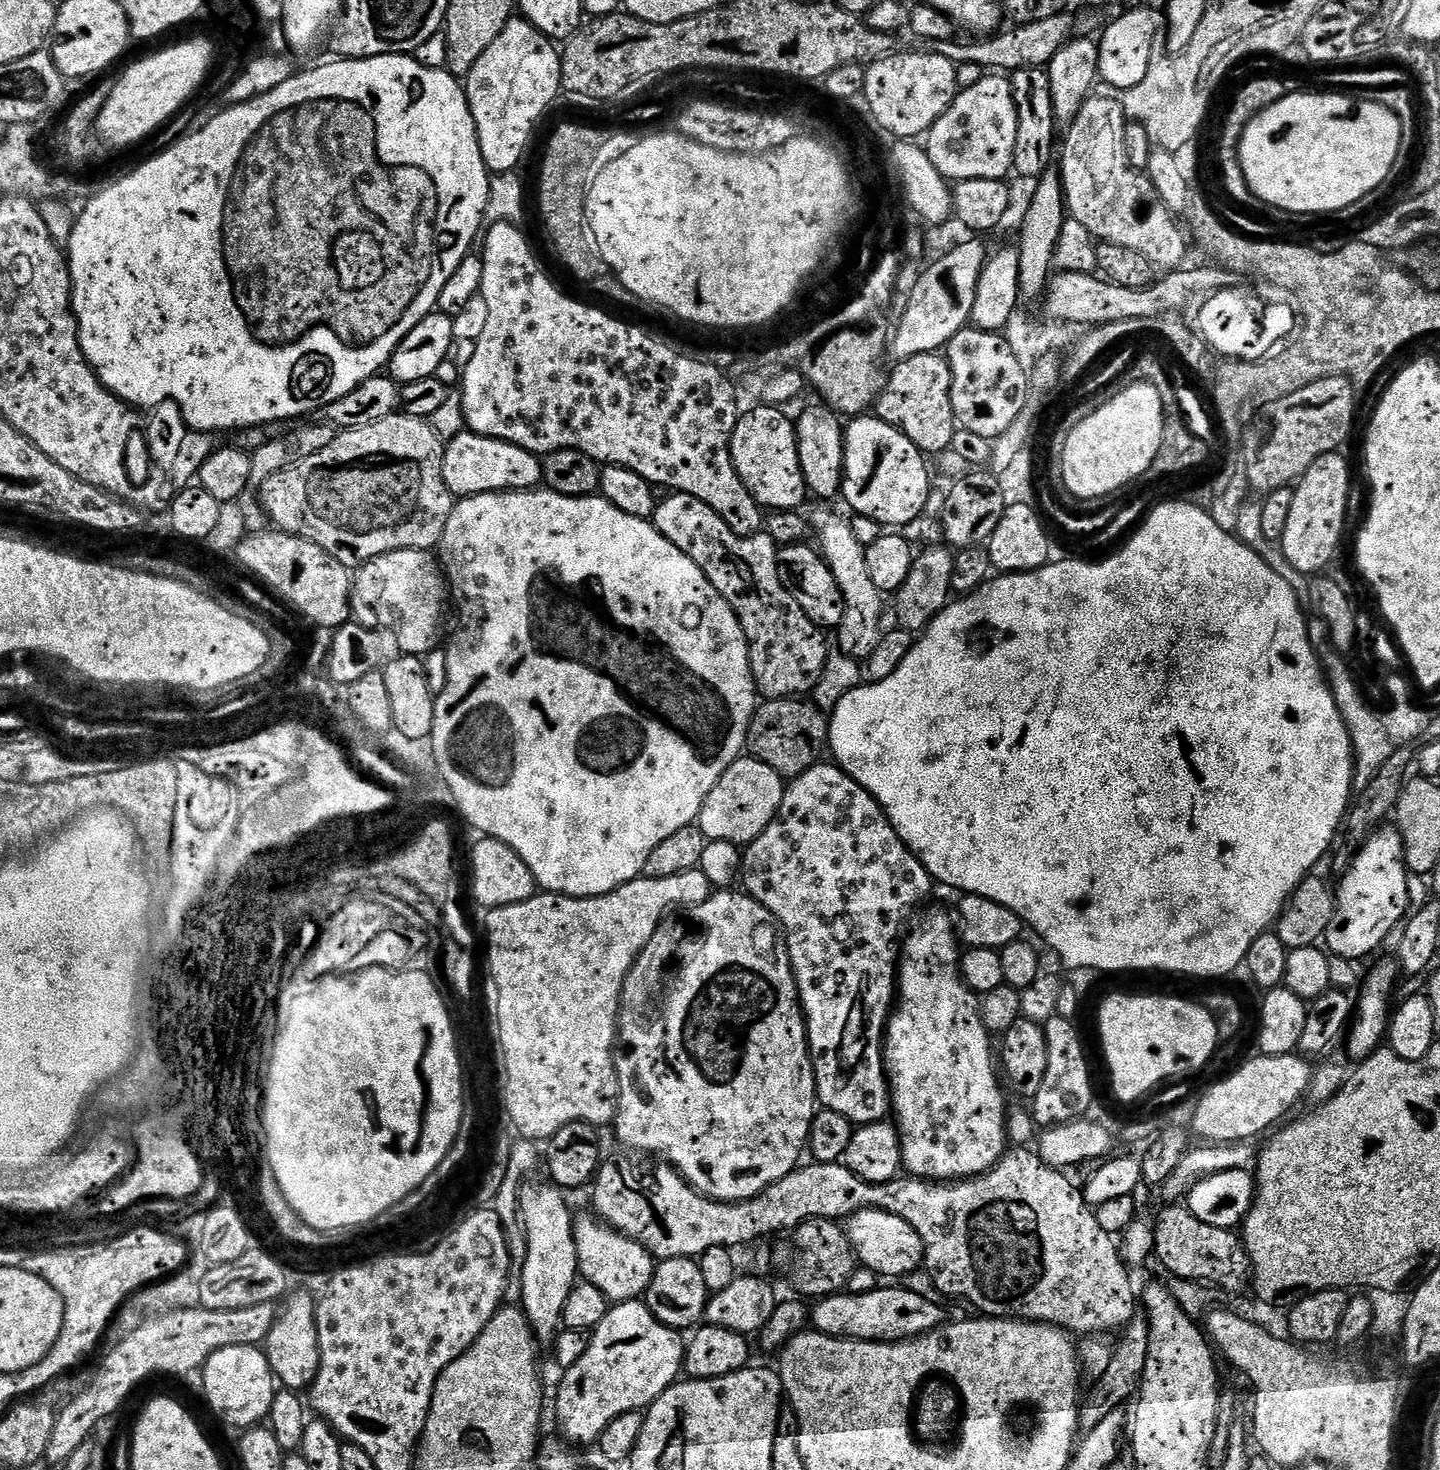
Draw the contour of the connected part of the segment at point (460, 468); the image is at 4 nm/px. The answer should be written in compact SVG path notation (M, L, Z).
M462 430L453 440L447 441L442 478L456 498L487 492L526 492L535 489L543 481L544 466L541 457L535 452L528 452L505 440Z

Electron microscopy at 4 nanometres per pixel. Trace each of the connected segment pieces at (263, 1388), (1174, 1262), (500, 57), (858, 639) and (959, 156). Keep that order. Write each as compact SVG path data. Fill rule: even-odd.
M226 1346L204 1363L204 1396L210 1407L216 1411L220 1420L233 1424L239 1430L255 1428L261 1422L267 1421L270 1406L278 1391L278 1381L268 1365L268 1357L259 1347Z
M1164 1206L1160 1217L1154 1220L1156 1230L1155 1254L1173 1276L1215 1285L1225 1293L1240 1292L1249 1287L1254 1276L1252 1259L1244 1248L1243 1239L1235 1231L1210 1226L1198 1218L1186 1206Z
M513 18L508 21L502 34L494 38L494 43L486 49L486 54L482 54L478 62L474 62L474 70L470 70L466 77L466 91L474 126L478 130L482 158L489 173L510 172L521 167L520 159L532 140L532 131L535 130L536 123L543 118L544 111L555 102L556 95L561 95L561 55L561 49L543 32L539 32L530 21Z
M824 512L817 518L816 524L814 520L814 532L815 535L816 532L820 535L819 551L830 566L844 599L844 617L838 629L839 651L863 662L870 654L874 654L880 641L882 635L880 619L884 616L885 597L870 578L870 569L866 566L865 548L860 545L858 538L854 538L854 530L847 519L843 520L832 512Z
M985 74L980 81L969 89L959 89L952 104L934 122L934 126L926 133L926 151L930 162L934 162L937 170L949 182L973 180L974 178L990 178L1004 180L1007 172L1013 171L1014 142L1018 142L1018 110L1014 102L1012 81L1004 74Z

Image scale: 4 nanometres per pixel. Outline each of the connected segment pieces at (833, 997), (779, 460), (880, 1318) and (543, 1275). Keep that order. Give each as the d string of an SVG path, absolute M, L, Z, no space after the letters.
M821 762L815 764L810 770L806 770L801 776L793 776L787 781L784 797L782 802L778 806L778 814L770 822L770 826L766 826L766 830L762 830L762 834L758 834L758 838L754 838L754 842L747 845L742 852L742 880L744 878L744 884L742 884L743 891L747 892L748 895L752 896L760 904L766 906L766 910L770 910L770 914L776 919L777 925L782 929L782 935L785 944L788 945L788 957L792 963L792 973L796 976L796 988L800 991L800 1007L804 1010L804 1023L808 1026L808 1051L812 1054L812 1068L816 1072L816 1098L817 1101L823 1107L834 1110L838 1114L842 1114L842 1118L846 1118L851 1122L853 1126L859 1126L862 1124L878 1124L881 1123L889 1115L892 1106L892 1094L888 1087L888 1075L884 1072L884 1033L888 1027L888 1018L892 1015L894 1005L898 1000L898 965L902 959L902 945L906 939L906 933L909 931L910 923L908 919L912 915L917 915L916 907L919 904L924 904L928 900L928 895L932 892L934 887L934 881L932 875L928 873L922 866L922 862L916 855L908 849L907 846L902 842L902 838L898 838L898 834L894 830L894 826L886 818L886 814L880 808L880 803L873 798L868 791L863 788L858 782L854 782L854 778L850 778L848 775L839 768L835 763L832 762Z
M763 406L756 408L739 417L736 429L732 435L732 461L736 467L736 473L742 478L744 485L750 490L750 494L760 504L761 509L775 510L778 512L790 512L799 509L800 503L806 497L806 485L802 474L802 462L798 458L798 442L796 441L796 425L793 417L787 416L787 411L776 406Z
M877 1286L872 1292L851 1294L837 1294L825 1296L819 1301L817 1308L810 1312L810 1324L813 1329L827 1336L838 1336L849 1340L880 1340L884 1344L894 1344L898 1340L912 1340L915 1336L924 1336L933 1332L935 1328L945 1323L944 1312L932 1300L911 1292L908 1288L883 1288Z
M525 1183L520 1190L520 1218L528 1237L526 1266L522 1270L522 1307L541 1345L551 1345L561 1331L566 1298L580 1276L580 1259L574 1238L574 1212L564 1201L565 1193L551 1183Z

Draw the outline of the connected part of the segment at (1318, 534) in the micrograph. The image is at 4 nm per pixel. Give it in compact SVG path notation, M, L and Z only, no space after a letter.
M1339 451L1326 454L1306 470L1294 488L1294 502L1286 530L1278 541L1290 566L1305 574L1320 574L1336 556L1340 539L1344 536L1344 523L1348 520L1348 495L1352 492L1352 472Z

